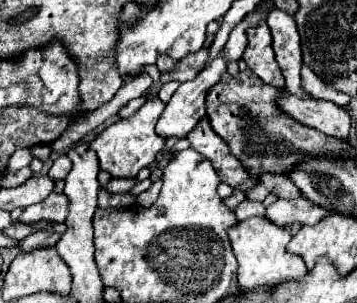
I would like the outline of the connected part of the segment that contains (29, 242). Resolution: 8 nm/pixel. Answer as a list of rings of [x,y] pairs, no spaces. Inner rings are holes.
[[[37,231],[31,233],[29,237],[25,237],[21,241],[21,251],[35,251],[35,249],[43,249],[43,247],[55,247],[57,241],[61,239],[61,233],[53,233],[53,231]]]

